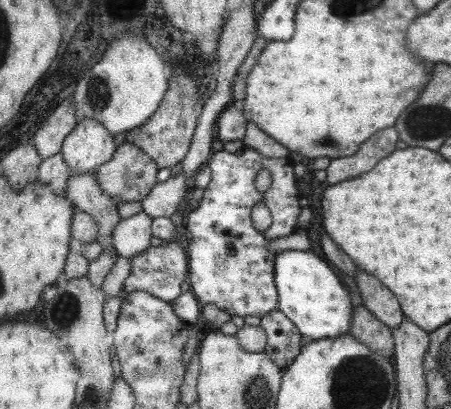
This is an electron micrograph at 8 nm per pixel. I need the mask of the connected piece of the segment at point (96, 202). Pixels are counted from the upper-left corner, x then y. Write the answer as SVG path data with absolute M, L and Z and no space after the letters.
M97 172L72 173L65 192L76 210L86 211L95 217L99 228L98 242L104 248L113 247L112 232L121 221L121 217L117 214L114 199L102 189Z

